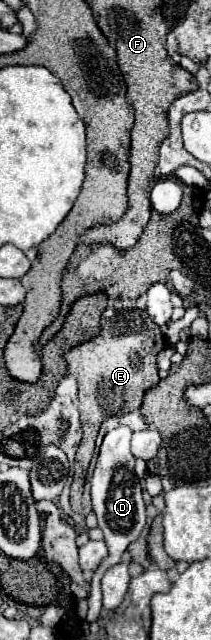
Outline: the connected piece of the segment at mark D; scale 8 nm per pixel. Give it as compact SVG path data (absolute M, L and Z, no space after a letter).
M119 426L111 432L105 434L99 456L97 456L97 464L91 476L91 500L93 500L93 512L97 516L99 528L105 534L105 544L109 548L107 558L103 560L103 564L97 568L97 572L93 574L91 580L91 592L89 592L89 614L87 614L87 622L97 620L103 604L101 604L101 578L107 572L107 568L115 566L121 562L123 552L129 548L131 542L135 542L145 526L145 502L143 502L143 494L141 494L141 486L139 486L139 478L135 474L135 456L131 454L129 448L129 440L131 440L131 430L125 426Z

